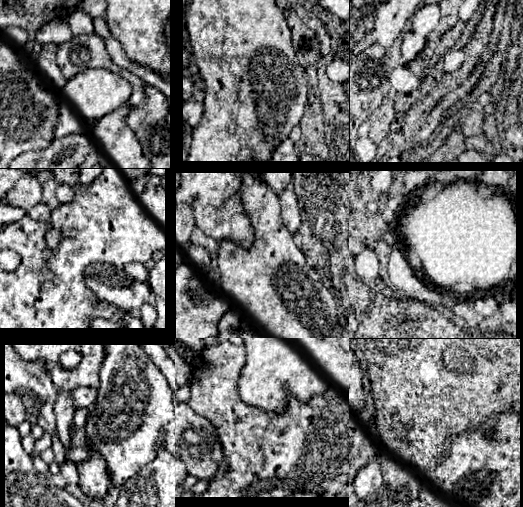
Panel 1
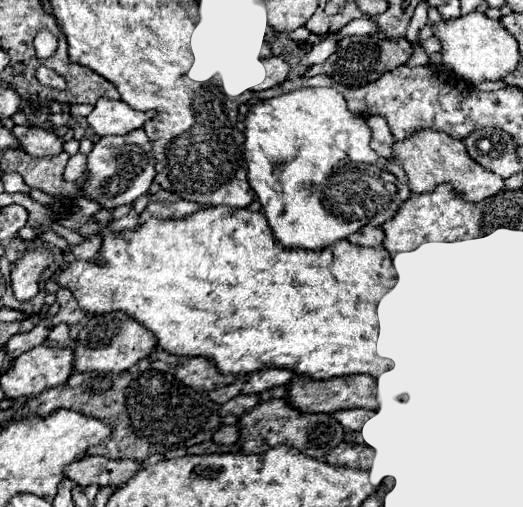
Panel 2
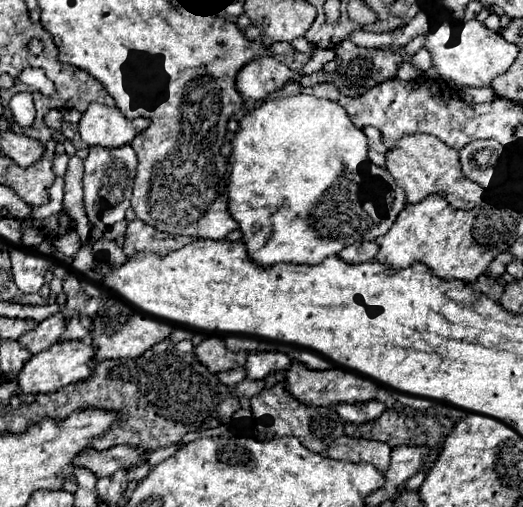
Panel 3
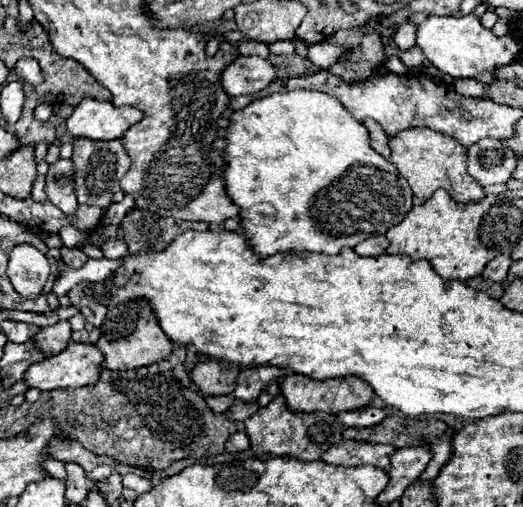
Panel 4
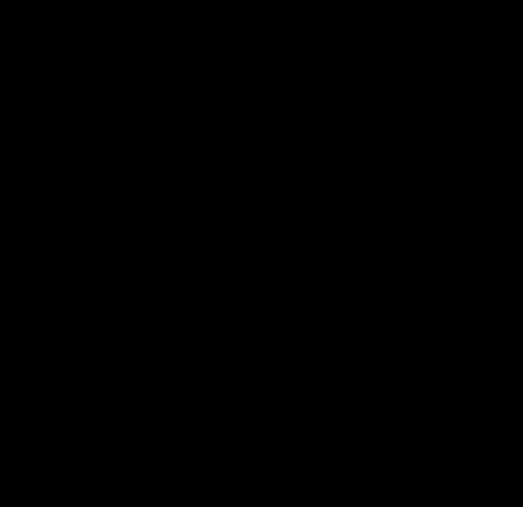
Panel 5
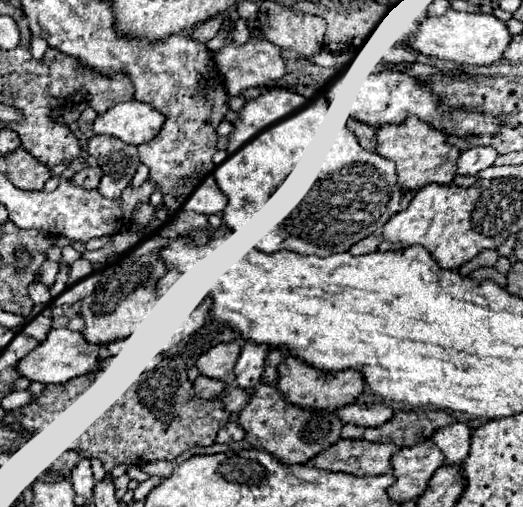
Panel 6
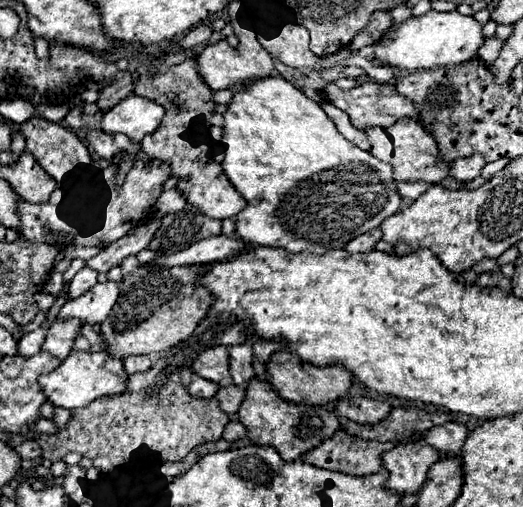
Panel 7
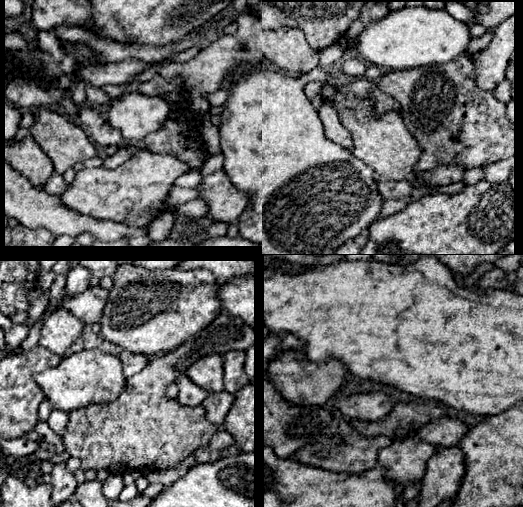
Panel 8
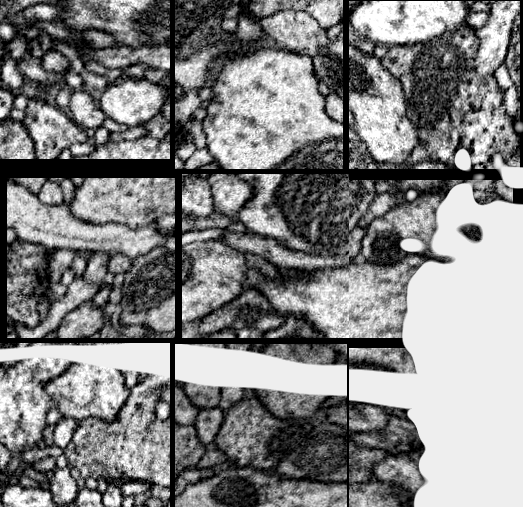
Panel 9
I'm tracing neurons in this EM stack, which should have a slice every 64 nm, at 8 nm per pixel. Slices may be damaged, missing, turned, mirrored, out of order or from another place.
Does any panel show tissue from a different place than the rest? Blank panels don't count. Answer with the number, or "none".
1

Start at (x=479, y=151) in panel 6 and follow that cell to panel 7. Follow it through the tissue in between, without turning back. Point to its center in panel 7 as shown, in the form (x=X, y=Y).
(x=464, y=170)

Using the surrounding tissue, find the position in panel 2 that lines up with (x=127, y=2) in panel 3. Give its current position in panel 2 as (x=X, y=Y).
(x=129, y=7)

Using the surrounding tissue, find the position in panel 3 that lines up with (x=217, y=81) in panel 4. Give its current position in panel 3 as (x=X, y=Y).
(x=223, y=80)

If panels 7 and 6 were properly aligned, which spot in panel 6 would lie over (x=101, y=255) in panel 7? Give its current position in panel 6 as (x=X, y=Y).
(x=97, y=249)

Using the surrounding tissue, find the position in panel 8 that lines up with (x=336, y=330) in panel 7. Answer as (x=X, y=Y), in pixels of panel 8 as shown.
(x=342, y=336)

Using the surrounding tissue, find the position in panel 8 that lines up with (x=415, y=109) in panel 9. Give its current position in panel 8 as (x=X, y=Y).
(x=411, y=126)

